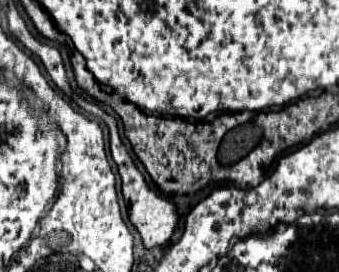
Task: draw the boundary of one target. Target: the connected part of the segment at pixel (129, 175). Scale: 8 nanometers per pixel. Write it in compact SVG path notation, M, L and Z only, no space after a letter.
M85 100L85 104L81 104L81 108L85 110L85 112L89 112L89 114L95 114L97 118L101 118L107 126L109 126L109 134L111 134L111 156L113 156L113 160L117 162L117 168L119 168L119 174L121 174L121 180L123 180L123 198L125 198L125 202L129 204L129 220L133 222L133 226L137 228L137 232L141 234L141 238L143 238L143 244L145 244L145 248L153 248L153 246L161 246L161 244L165 244L169 238L171 238L171 234L173 234L173 230L175 230L175 226L177 226L177 208L175 208L175 204L173 204L173 200L167 200L167 198L163 198L161 194L157 194L155 190L151 190L149 186L147 186L147 182L143 180L143 174L137 170L137 166L133 164L133 160L129 160L127 158L127 148L123 146L123 142L121 142L121 138L119 138L119 130L117 130L117 120L111 116L111 114L107 114L101 106L97 106L97 104L93 104L93 102L87 102Z

